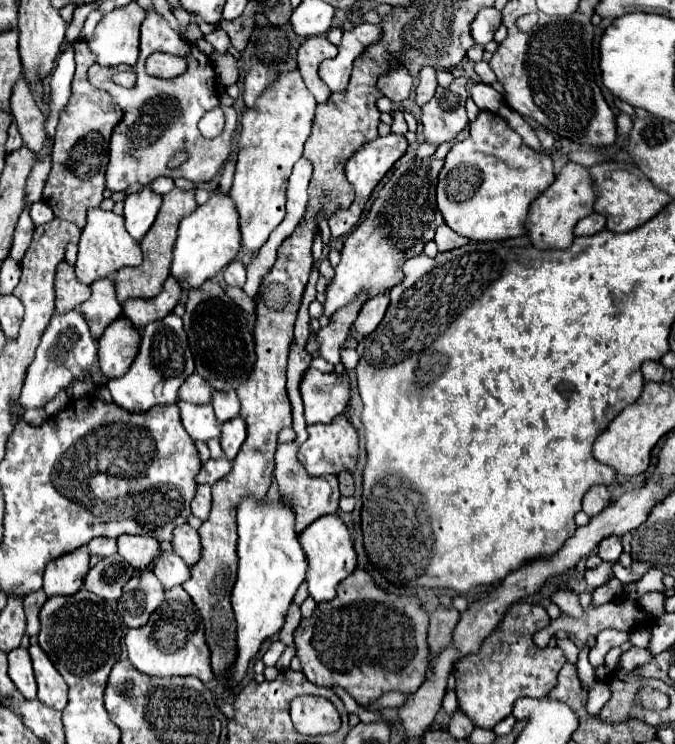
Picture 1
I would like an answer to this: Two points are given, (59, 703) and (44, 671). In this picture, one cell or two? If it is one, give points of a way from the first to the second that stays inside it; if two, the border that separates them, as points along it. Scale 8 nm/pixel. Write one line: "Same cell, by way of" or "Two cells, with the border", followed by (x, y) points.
Same cell, by way of (57, 688)

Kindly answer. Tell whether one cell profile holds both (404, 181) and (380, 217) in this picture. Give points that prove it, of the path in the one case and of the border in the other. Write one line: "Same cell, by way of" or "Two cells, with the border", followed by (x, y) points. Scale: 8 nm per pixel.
Same cell, by way of (398, 203)

